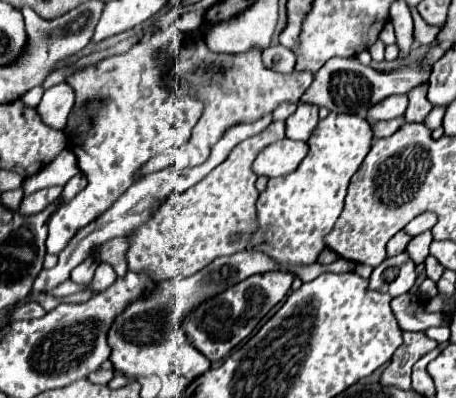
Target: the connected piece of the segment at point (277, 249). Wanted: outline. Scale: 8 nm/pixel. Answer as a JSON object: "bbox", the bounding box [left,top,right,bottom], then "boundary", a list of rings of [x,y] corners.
{"bbox":[244,113,372,273],"boundary":[[[330,113],[326,119],[322,119],[318,123],[318,129],[310,135],[310,141],[308,141],[310,153],[298,165],[298,169],[284,177],[272,177],[268,181],[266,189],[260,193],[260,197],[256,201],[258,229],[254,233],[250,233],[250,241],[244,251],[254,249],[260,253],[266,253],[268,257],[272,257],[278,263],[280,271],[286,271],[286,273],[290,273],[294,267],[316,263],[318,255],[326,249],[326,233],[330,233],[330,229],[334,229],[336,219],[342,213],[348,181],[358,171],[364,157],[368,155],[370,145],[372,145],[372,131],[362,117]]]}

